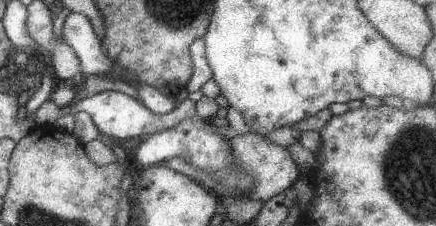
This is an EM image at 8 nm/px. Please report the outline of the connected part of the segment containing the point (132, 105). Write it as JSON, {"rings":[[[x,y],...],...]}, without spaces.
{"rings":[[[101,91],[78,101],[75,105],[69,104],[69,106],[61,107],[60,117],[65,116],[65,114],[74,115],[81,111],[88,112],[92,116],[93,122],[101,134],[107,134],[107,136],[112,137],[116,141],[137,138],[137,136],[143,136],[143,134],[150,135],[169,128],[175,128],[175,124],[183,122],[185,118],[189,118],[193,114],[197,114],[195,102],[189,100],[189,98],[185,99],[175,110],[167,114],[157,114],[156,112],[151,112],[150,108],[147,108],[144,104],[141,104],[135,98],[131,98],[131,96],[127,96],[125,93]]]}

